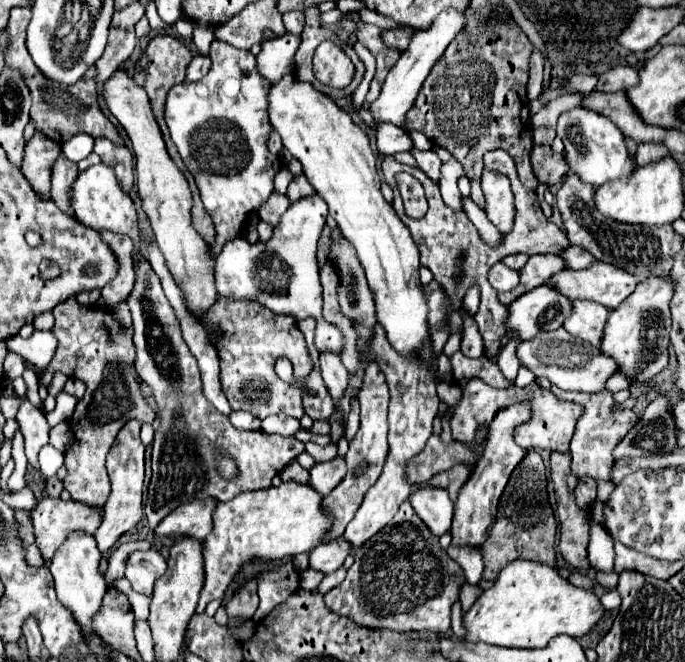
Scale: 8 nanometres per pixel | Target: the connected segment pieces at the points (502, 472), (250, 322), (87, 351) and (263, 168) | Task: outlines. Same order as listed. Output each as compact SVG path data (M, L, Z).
M512 404L504 410L500 410L496 414L496 418L490 424L490 432L488 432L488 442L486 442L486 450L480 456L480 460L476 462L472 476L468 478L468 482L464 484L464 488L458 494L456 506L454 506L454 520L452 520L452 546L482 546L482 542L488 538L488 530L492 524L492 518L496 516L496 508L498 508L498 500L500 494L512 474L512 470L518 466L518 462L524 458L526 450L520 448L514 438L512 438L512 430L514 426L526 422L530 416L528 406L524 404Z
M222 296L216 306L208 310L206 320L224 330L224 338L220 342L222 346L218 348L220 382L232 410L248 410L260 420L280 412L300 420L304 416L300 388L288 386L274 372L274 362L278 358L288 358L292 362L294 376L308 376L312 370L304 334L300 334L296 320L286 314L274 314L258 302L230 300Z
M68 298L68 300L60 302L60 306L56 306L52 312L54 312L54 318L56 318L54 328L52 328L52 334L58 340L56 354L54 354L52 362L44 370L36 368L34 364L27 361L25 361L25 367L32 370L32 372L36 372L44 386L50 384L50 380L52 380L52 376L56 372L62 372L62 374L74 376L74 378L82 378L86 382L86 386L88 386L86 394L78 400L74 416L72 416L74 444L66 452L64 466L68 470L68 476L64 478L64 488L70 492L72 500L80 500L80 502L86 502L90 506L104 506L104 502L106 502L106 498L110 494L110 480L108 480L108 474L106 474L104 460L106 460L106 454L108 454L118 430L130 418L136 418L140 422L152 422L154 420L152 408L148 408L144 404L144 400L142 400L140 376L134 370L134 354L136 354L136 350L134 350L134 342L132 342L132 328L124 328L118 320L112 320L112 316L102 308L80 306L76 302L76 298Z
M220 40L212 42L210 58L212 58L212 68L202 80L182 82L168 92L164 118L186 168L196 180L204 208L214 220L216 242L210 244L210 250L216 256L228 240L244 234L244 226L246 226L244 222L248 214L258 210L258 206L268 200L268 196L274 190L276 166L268 156L268 148L266 148L272 126L268 126L268 110L266 110L268 100L264 98L264 94L268 94L270 82L258 74L256 58L250 52L228 46L226 42Z

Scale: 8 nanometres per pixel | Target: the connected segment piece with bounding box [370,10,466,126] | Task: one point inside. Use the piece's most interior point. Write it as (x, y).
(400, 88)

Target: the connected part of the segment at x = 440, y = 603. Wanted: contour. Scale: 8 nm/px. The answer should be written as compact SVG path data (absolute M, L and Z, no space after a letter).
M394 516L378 534L374 534L364 546L356 550L354 564L348 568L346 580L324 594L326 606L346 618L352 618L358 626L366 628L388 628L396 632L404 630L426 630L434 634L450 632L450 612L452 604L458 602L462 584L466 582L464 570L448 552L438 544L438 538L424 526L424 522L414 516Z

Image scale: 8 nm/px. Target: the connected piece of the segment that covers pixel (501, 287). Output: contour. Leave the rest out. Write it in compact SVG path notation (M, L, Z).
M502 262L494 264L490 270L490 284L496 292L508 292L512 288L516 288L516 284L520 284L520 276L516 270L506 268Z

